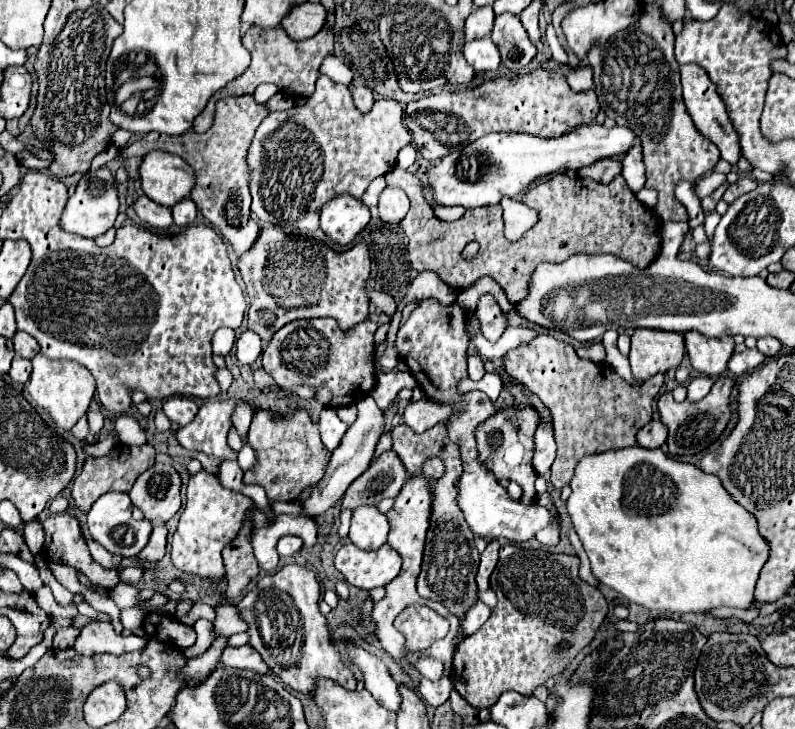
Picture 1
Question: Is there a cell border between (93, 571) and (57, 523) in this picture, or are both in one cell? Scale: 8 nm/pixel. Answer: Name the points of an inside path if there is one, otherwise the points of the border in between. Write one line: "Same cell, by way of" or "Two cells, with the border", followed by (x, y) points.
Same cell, by way of (90, 570)

